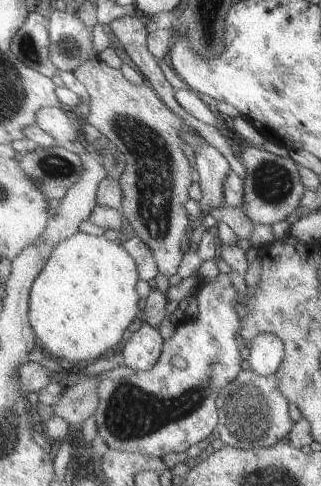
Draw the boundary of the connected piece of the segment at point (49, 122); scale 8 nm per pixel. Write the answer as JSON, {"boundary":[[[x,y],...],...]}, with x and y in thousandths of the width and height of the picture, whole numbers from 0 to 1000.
{"boundary":[[[137,222],[118,235],[118,251],[131,267],[156,272],[181,292],[231,292],[249,288],[262,292],[262,276],[231,263],[224,243],[193,226],[193,222]]]}

